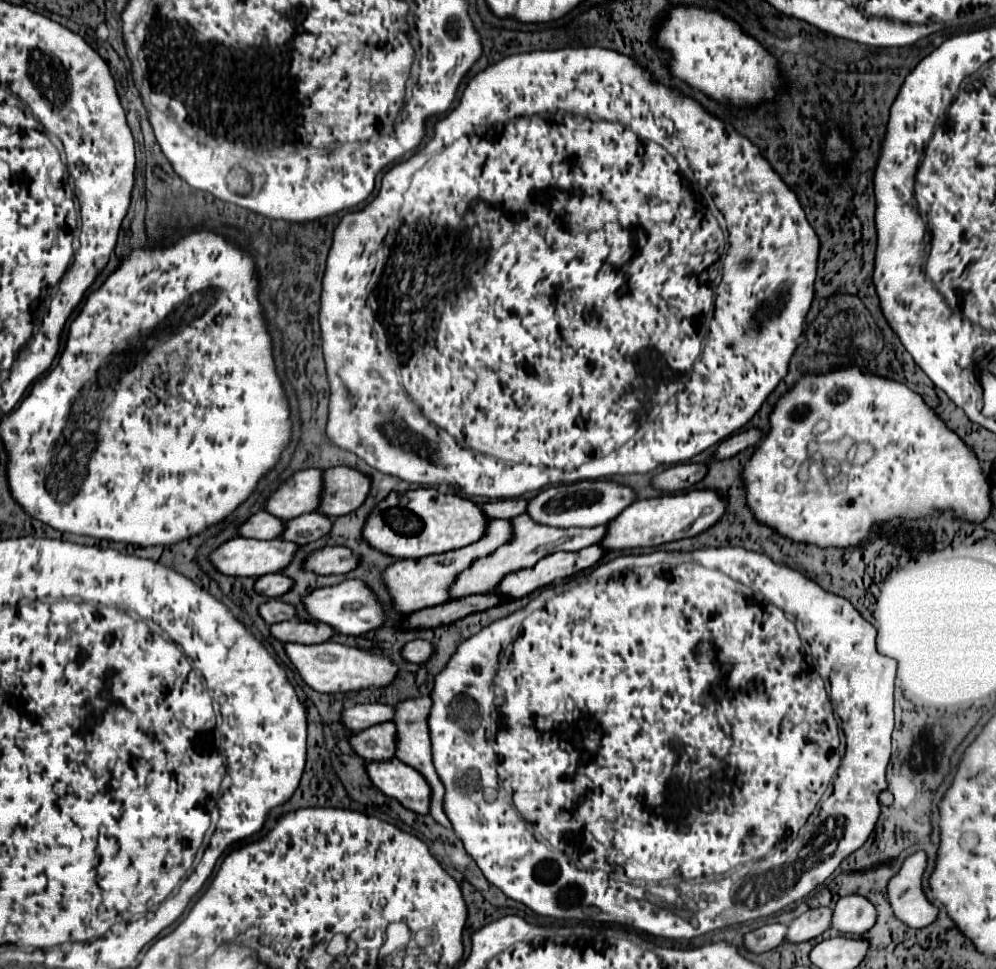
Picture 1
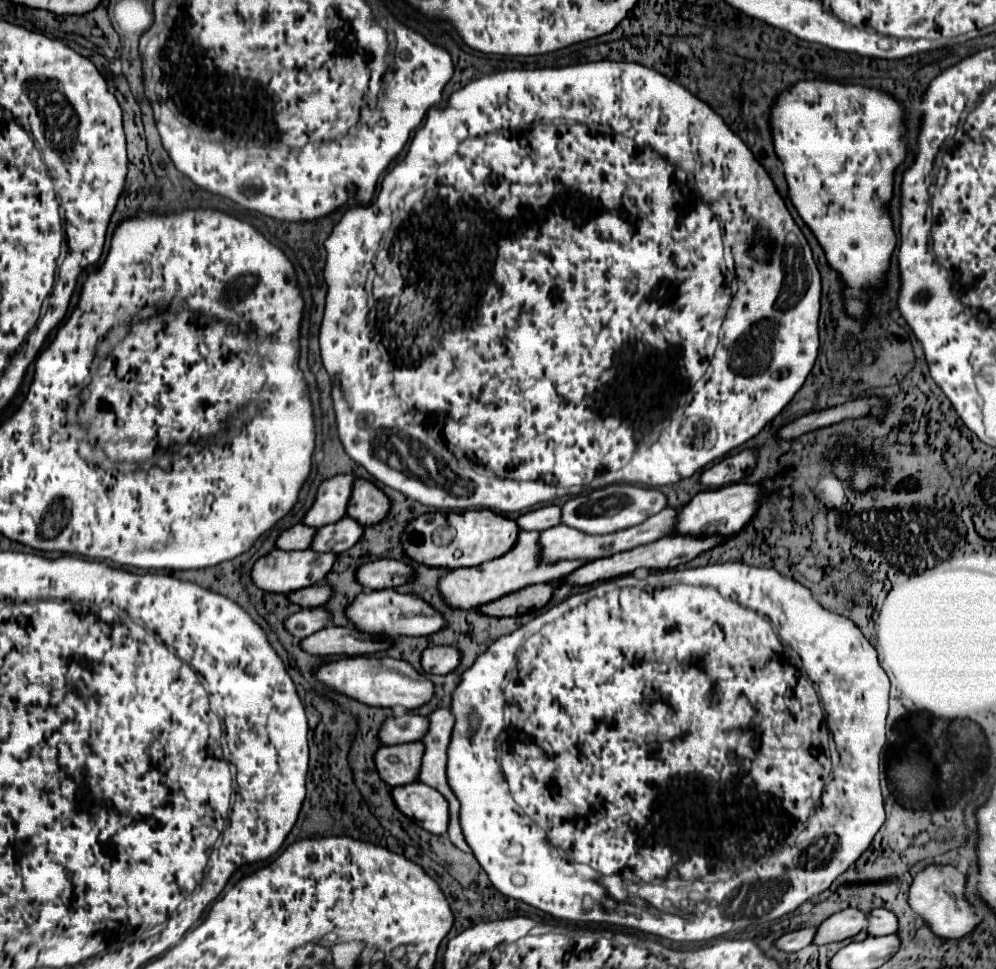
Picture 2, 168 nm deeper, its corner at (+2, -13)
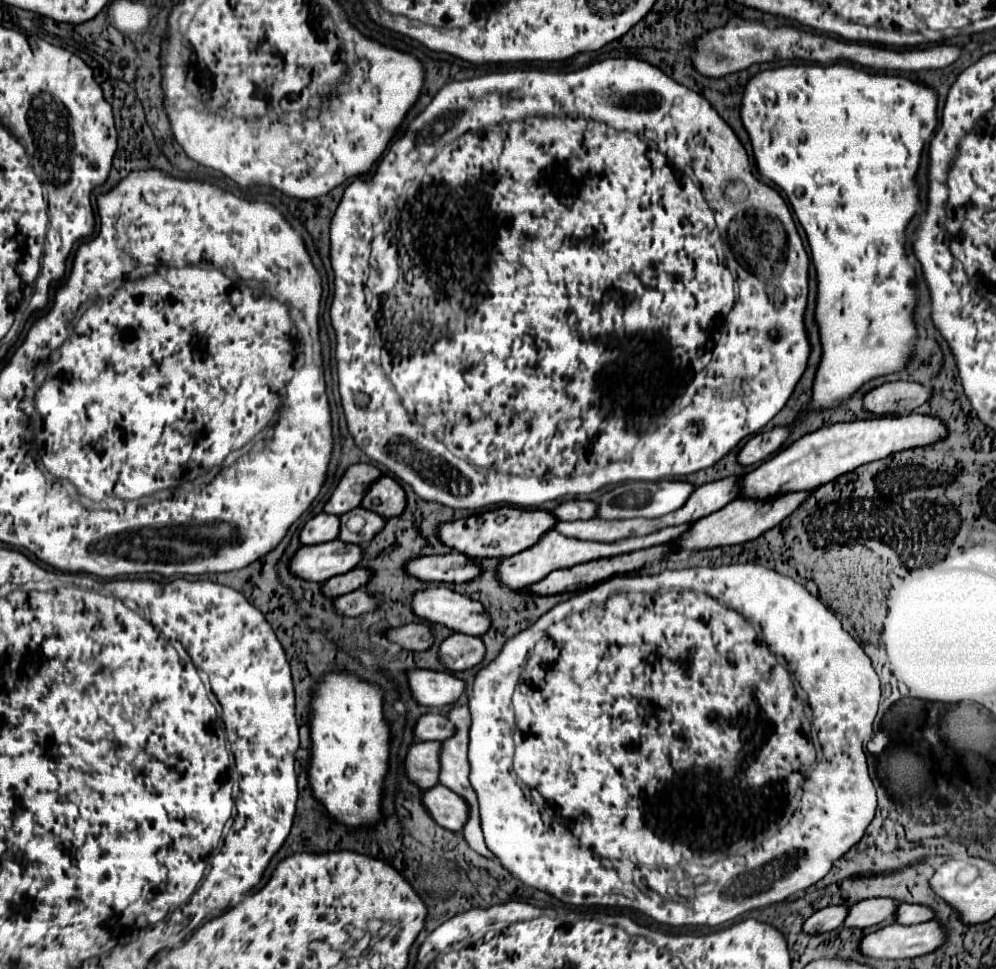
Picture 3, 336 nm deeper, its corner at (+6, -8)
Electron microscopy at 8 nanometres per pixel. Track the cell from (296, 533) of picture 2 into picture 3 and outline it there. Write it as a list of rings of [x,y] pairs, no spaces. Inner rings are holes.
[[[321,513],[307,521],[307,525],[301,531],[301,543],[303,545],[317,545],[339,537],[339,515]]]

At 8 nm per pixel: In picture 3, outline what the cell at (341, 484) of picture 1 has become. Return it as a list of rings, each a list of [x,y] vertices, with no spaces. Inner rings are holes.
[[[381,477],[375,481],[363,499],[363,507],[377,511],[385,519],[401,515],[405,505],[405,491],[393,477]]]

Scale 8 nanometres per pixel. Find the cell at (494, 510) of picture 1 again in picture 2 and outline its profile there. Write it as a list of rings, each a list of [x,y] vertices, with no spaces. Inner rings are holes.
[[[543,506],[515,518],[519,530],[545,530],[559,524],[559,506]]]

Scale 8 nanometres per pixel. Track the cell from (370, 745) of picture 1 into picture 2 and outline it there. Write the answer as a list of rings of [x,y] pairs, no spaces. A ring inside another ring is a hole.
[[[407,742],[397,746],[381,746],[375,752],[375,766],[383,782],[393,786],[403,786],[415,782],[415,772],[419,772],[419,760],[423,756],[423,744]]]

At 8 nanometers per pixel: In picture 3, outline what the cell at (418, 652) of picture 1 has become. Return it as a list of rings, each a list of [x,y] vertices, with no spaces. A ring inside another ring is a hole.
[[[453,633],[441,643],[439,661],[451,671],[463,671],[479,665],[485,657],[485,643],[481,637]]]

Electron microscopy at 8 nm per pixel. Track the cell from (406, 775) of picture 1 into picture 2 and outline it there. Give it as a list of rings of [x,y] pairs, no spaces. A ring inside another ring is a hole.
[[[411,782],[391,788],[391,798],[395,808],[413,818],[413,822],[417,822],[423,830],[431,834],[445,834],[447,800],[439,792],[421,782]]]

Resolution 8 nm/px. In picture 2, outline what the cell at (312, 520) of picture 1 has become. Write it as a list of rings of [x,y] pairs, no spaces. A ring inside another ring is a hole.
[[[345,516],[335,524],[327,524],[327,526],[317,528],[309,550],[339,554],[339,552],[349,550],[359,540],[361,534],[363,534],[363,526]]]

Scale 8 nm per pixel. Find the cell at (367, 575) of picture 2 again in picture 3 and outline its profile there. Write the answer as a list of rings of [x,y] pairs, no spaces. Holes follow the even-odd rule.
[[[457,551],[449,555],[413,559],[407,563],[405,571],[409,575],[415,575],[417,579],[437,581],[437,583],[467,583],[483,573],[479,559],[471,559]]]

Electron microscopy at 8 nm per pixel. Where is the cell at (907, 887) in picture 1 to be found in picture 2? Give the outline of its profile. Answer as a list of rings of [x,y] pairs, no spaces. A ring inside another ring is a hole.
[[[929,864],[915,874],[909,888],[909,906],[925,922],[925,926],[939,938],[961,938],[979,924],[979,916],[963,896],[965,878],[953,866]]]

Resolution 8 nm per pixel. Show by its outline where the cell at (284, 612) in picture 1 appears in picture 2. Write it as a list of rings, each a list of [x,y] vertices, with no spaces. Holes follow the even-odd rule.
[[[303,608],[297,614],[291,614],[283,626],[291,636],[301,640],[325,628],[327,622],[329,622],[329,614],[323,608]]]

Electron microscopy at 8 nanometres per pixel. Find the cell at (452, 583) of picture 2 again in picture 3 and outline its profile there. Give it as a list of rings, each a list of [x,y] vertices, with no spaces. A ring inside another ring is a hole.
[[[683,523],[683,525],[677,525],[677,527],[665,527],[665,529],[659,529],[651,535],[627,537],[627,539],[619,539],[619,541],[613,541],[613,543],[569,539],[569,537],[561,535],[559,531],[551,531],[551,535],[543,535],[543,539],[537,543],[537,547],[531,547],[531,551],[521,551],[519,555],[515,555],[511,559],[503,559],[503,563],[499,565],[499,577],[507,587],[529,587],[533,583],[539,583],[541,579],[545,579],[555,569],[569,569],[569,567],[575,567],[579,563],[587,563],[587,561],[593,561],[593,559],[615,557],[615,555],[621,555],[621,553],[647,549],[647,547],[653,547],[653,545],[659,545],[659,543],[665,543],[665,541],[675,541],[691,525],[693,523]]]

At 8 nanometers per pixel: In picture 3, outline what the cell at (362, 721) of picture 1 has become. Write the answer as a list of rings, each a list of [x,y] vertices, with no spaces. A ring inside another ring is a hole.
[[[427,713],[417,721],[415,735],[421,741],[445,741],[455,735],[455,725],[441,713]]]

